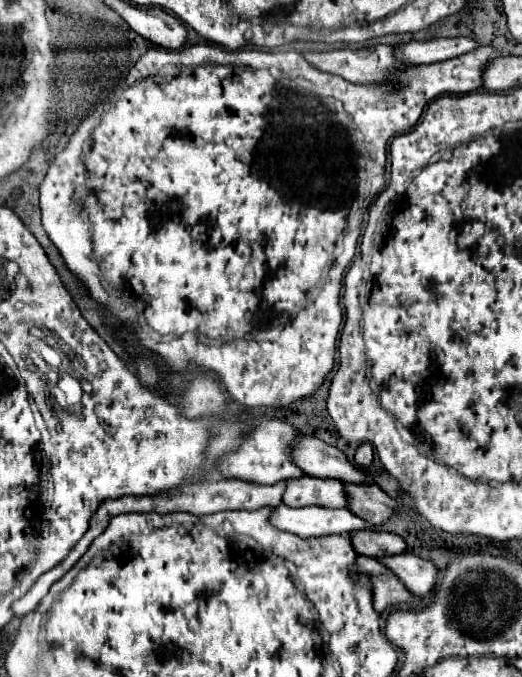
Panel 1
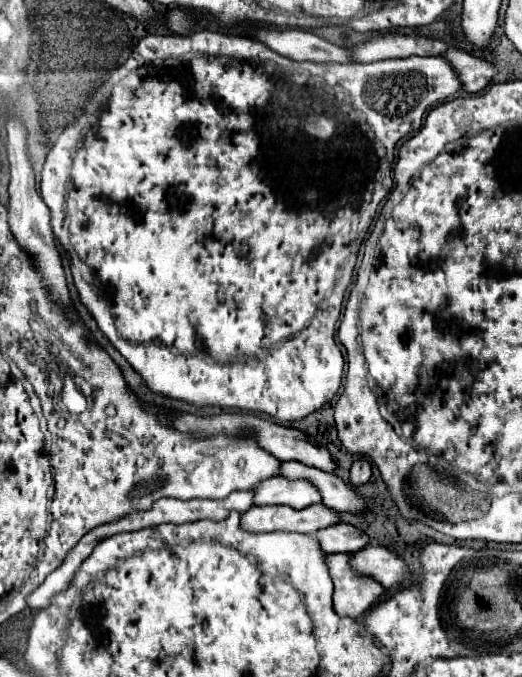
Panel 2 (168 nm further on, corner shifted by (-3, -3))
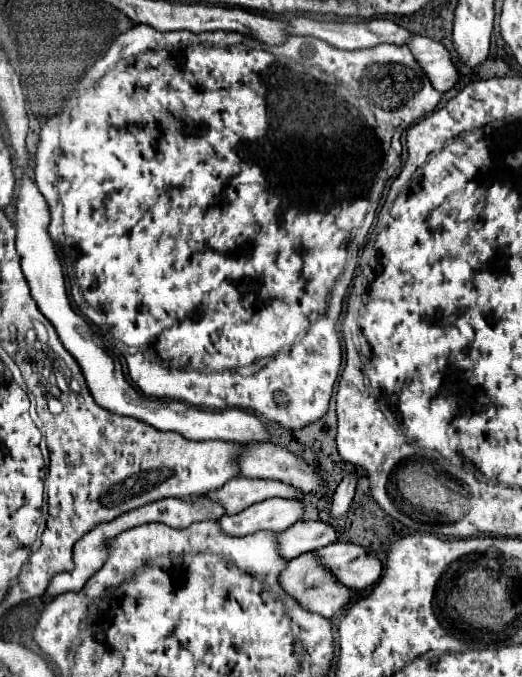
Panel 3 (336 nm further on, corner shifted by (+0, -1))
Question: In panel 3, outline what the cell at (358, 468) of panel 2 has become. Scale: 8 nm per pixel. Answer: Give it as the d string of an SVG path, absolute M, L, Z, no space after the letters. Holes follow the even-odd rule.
M347 474L335 490L333 504L331 504L331 514L333 516L343 516L349 510L355 488L357 488L357 474Z

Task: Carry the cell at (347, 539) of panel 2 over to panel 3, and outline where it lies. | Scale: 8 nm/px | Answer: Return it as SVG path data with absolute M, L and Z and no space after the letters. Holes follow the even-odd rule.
M297 522L279 536L279 552L289 560L305 552L315 552L337 540L337 530L327 522Z

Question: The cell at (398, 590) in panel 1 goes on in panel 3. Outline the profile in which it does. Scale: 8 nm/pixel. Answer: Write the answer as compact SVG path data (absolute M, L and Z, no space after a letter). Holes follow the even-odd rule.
M305 552L305 554L289 560L287 568L279 576L279 582L287 594L291 594L293 598L299 600L301 606L305 606L307 610L321 614L325 618L333 618L339 610L343 610L351 602L353 590L343 586L341 582L337 582L337 578L331 574L331 570L325 570L325 568L327 566L323 566L323 562L319 562L315 558L315 552Z

